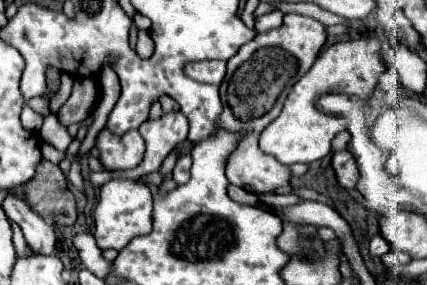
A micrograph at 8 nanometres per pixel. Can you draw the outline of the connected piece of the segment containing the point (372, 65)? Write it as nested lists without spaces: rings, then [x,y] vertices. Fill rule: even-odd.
[[[363,35],[351,41],[339,41],[329,49],[321,51],[307,75],[303,75],[303,79],[293,85],[279,117],[261,131],[259,147],[263,149],[263,153],[273,155],[283,165],[311,163],[323,159],[331,151],[331,139],[337,133],[345,131],[349,121],[345,117],[317,111],[315,101],[325,93],[347,93],[367,101],[379,85],[379,77],[387,67],[389,65],[381,57],[381,43],[377,43],[377,37],[371,35]]]

